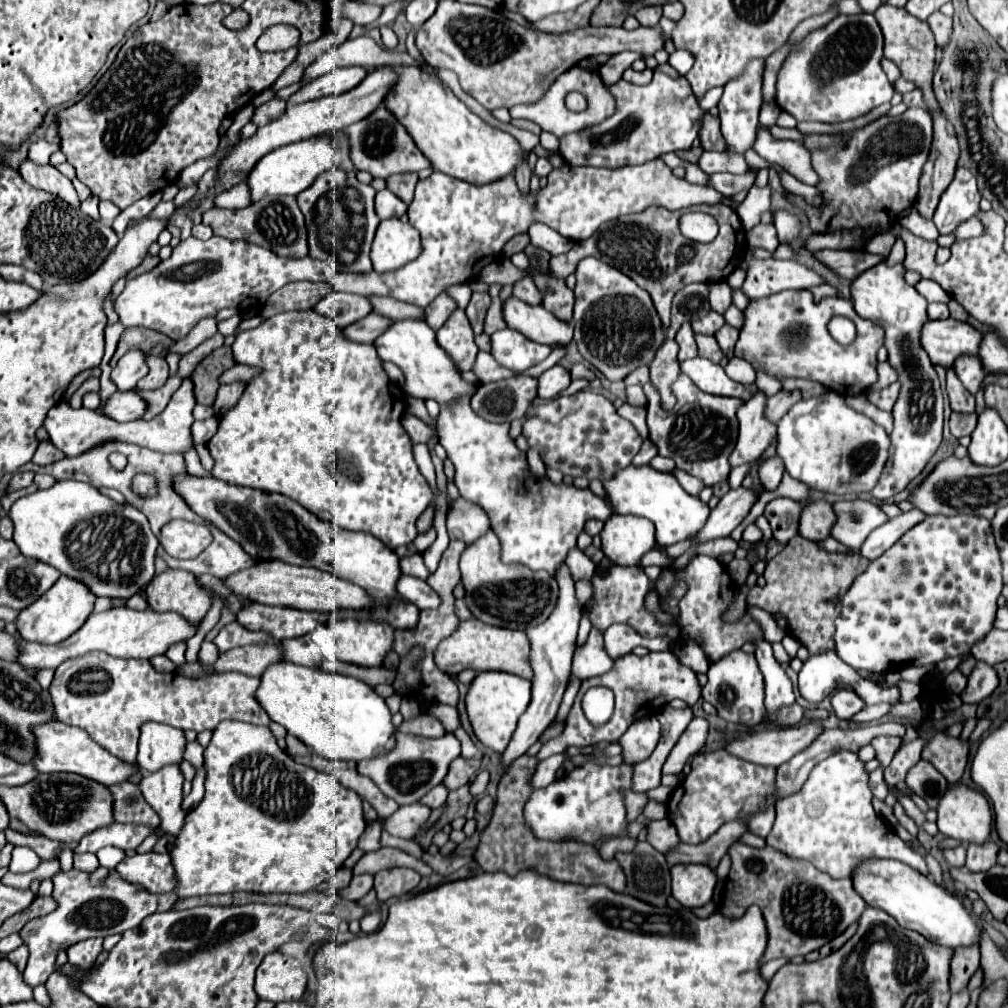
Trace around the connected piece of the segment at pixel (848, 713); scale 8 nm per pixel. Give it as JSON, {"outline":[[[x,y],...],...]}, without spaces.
{"outline":[[[842,688],[842,690],[836,690],[832,694],[832,706],[834,706],[834,712],[838,718],[844,718],[844,720],[850,720],[854,714],[858,714],[866,704],[862,704],[860,696],[854,692],[854,690],[848,690],[848,688]]]}

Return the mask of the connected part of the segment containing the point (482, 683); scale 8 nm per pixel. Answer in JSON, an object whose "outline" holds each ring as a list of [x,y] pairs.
{"outline":[[[480,672],[472,680],[464,702],[476,738],[486,748],[494,750],[496,754],[502,754],[516,730],[518,718],[526,712],[530,704],[530,680],[524,680],[508,672]]]}

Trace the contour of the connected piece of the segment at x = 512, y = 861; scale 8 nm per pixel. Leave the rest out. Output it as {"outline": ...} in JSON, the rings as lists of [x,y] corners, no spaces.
{"outline":[[[524,756],[518,758],[510,770],[502,776],[498,784],[498,794],[496,794],[496,808],[490,824],[482,832],[478,852],[474,860],[480,864],[484,872],[506,872],[506,874],[518,874],[522,870],[534,870],[542,876],[548,876],[558,882],[570,882],[570,884],[582,884],[582,886],[592,886],[592,884],[604,884],[614,892],[624,892],[626,890],[626,876],[620,868],[618,862],[610,860],[604,862],[600,854],[594,850],[590,844],[582,844],[576,840],[538,840],[532,836],[530,828],[526,828],[526,820],[522,814],[522,808],[526,800],[530,798],[530,792],[534,792],[530,780],[536,772],[538,758],[534,756]]]}

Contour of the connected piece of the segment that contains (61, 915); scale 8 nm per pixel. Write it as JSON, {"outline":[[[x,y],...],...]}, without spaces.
{"outline":[[[72,868],[70,872],[58,872],[52,876],[52,898],[56,900],[56,910],[30,920],[22,930],[20,936],[24,944],[30,948],[28,966],[24,970],[24,982],[34,988],[38,984],[46,984],[48,976],[54,972],[58,952],[66,950],[68,946],[88,940],[88,938],[106,938],[110,934],[122,934],[130,928],[140,926],[140,922],[158,912],[170,910],[180,900],[174,892],[154,896],[142,888],[134,888],[134,884],[126,884],[118,872],[108,868],[96,868],[94,872],[82,872]]]}

